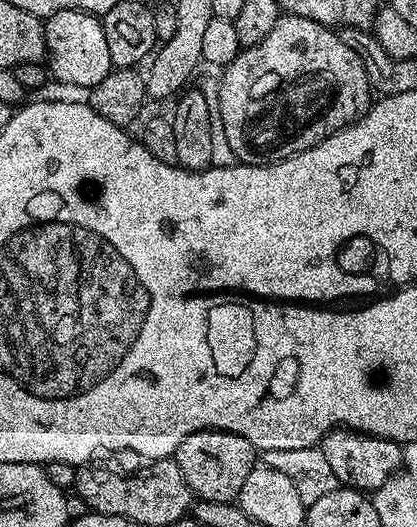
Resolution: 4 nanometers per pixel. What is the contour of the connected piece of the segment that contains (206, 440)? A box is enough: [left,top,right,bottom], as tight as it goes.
[175,430,259,503]

